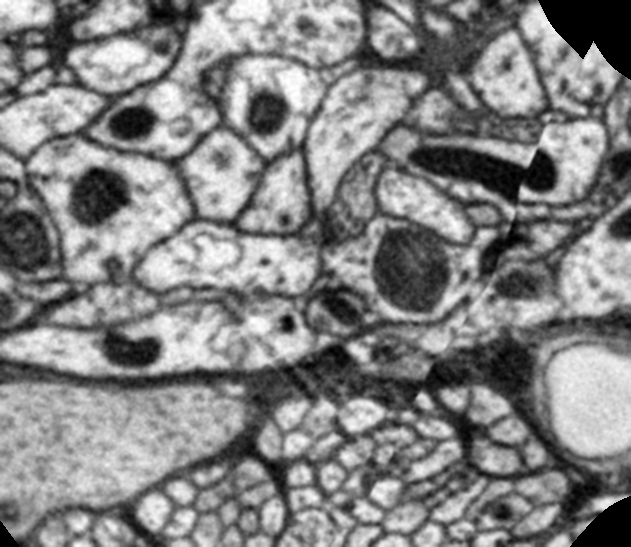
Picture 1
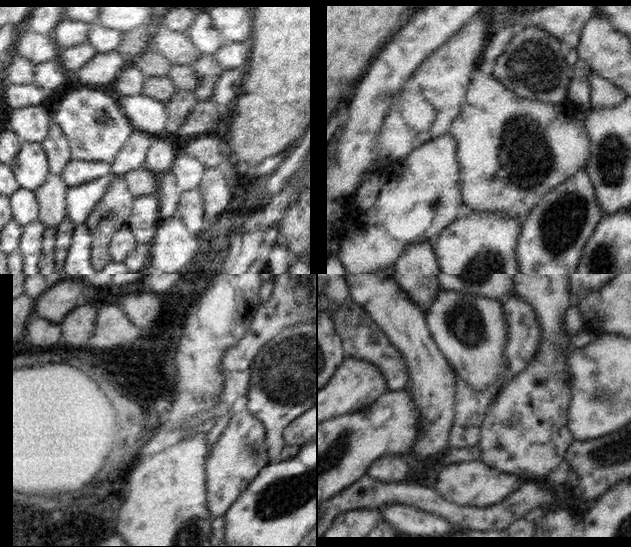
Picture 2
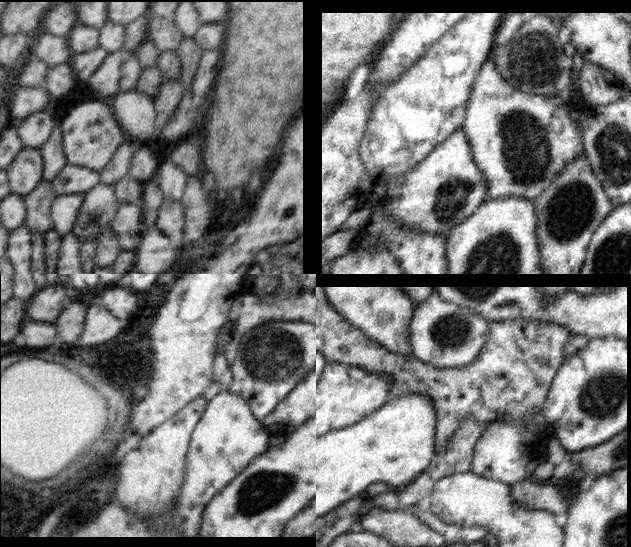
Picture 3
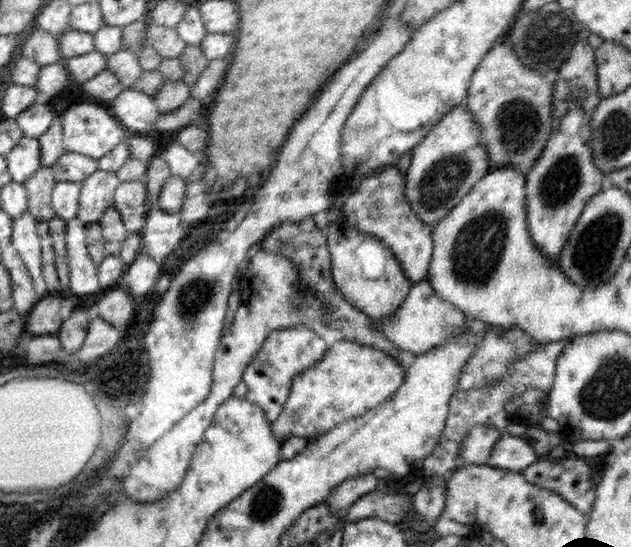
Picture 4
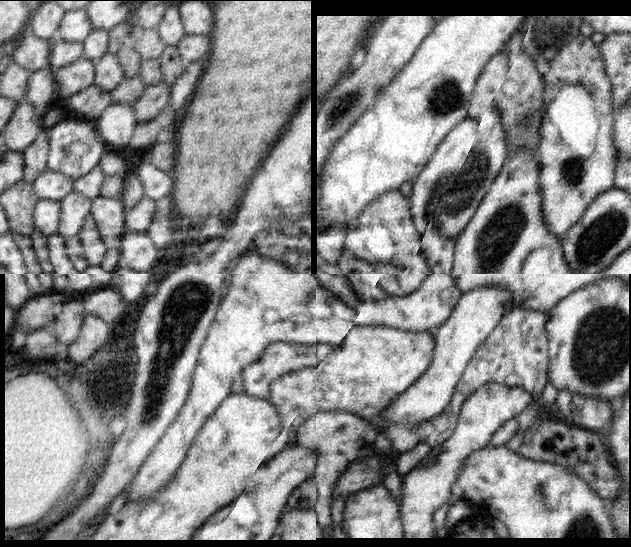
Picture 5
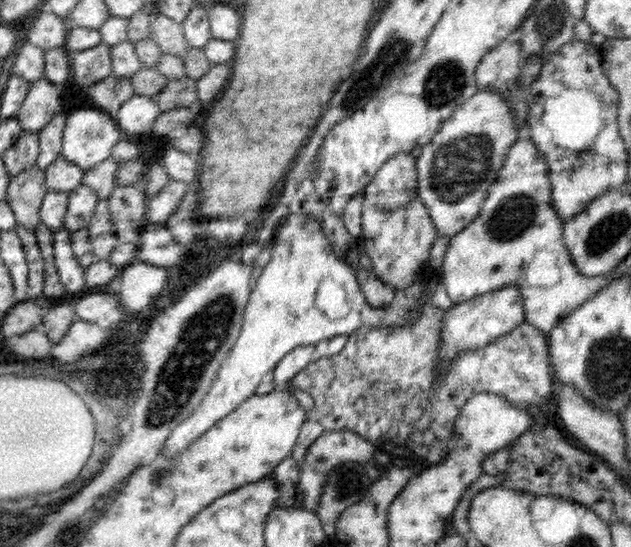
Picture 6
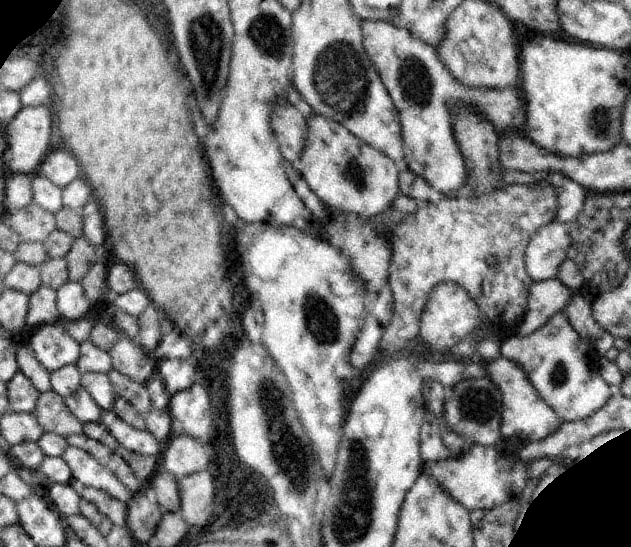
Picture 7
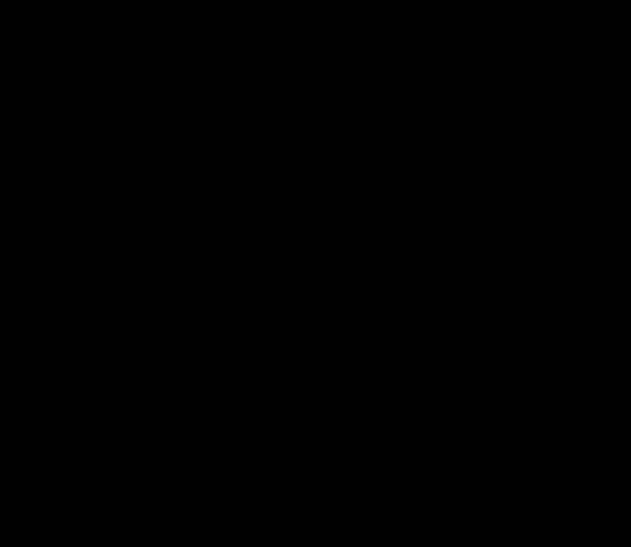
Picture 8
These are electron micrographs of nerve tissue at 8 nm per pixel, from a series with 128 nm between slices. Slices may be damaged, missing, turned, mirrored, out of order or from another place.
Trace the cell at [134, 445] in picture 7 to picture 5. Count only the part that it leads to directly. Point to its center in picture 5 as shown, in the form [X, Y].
[79, 274]

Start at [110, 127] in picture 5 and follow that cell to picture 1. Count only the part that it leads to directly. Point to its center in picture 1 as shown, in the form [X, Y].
[273, 512]

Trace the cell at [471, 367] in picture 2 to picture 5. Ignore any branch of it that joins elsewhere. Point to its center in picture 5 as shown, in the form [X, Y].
[277, 300]

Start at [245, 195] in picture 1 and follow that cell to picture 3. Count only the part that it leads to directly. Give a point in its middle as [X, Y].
[494, 265]

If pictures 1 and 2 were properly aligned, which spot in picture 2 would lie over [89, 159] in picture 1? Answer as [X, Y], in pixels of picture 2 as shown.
[558, 173]

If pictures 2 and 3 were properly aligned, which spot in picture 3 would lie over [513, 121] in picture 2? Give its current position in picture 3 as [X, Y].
[510, 123]

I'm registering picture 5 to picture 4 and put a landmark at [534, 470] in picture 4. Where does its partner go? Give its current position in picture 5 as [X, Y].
[535, 446]

